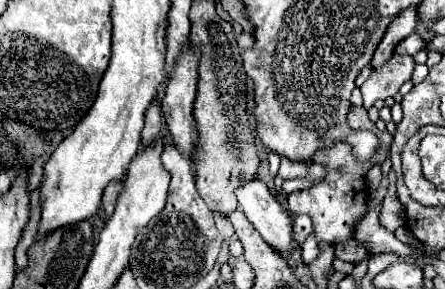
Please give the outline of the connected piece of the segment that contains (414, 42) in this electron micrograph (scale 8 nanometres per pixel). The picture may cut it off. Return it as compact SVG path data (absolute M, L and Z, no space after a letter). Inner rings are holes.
M410 35L410 37L406 37L404 41L398 43L396 53L402 53L402 55L416 55L420 49L424 49L424 39L422 39L420 35Z

